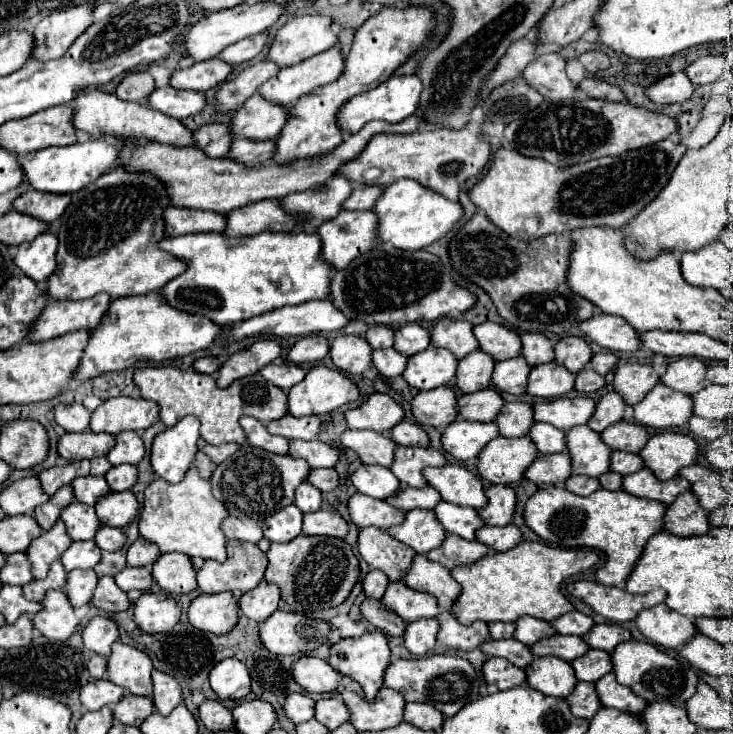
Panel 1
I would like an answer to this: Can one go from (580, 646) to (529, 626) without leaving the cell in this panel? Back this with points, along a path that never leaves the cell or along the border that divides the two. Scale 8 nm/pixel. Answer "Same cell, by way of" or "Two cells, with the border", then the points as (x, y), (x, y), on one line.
Two cells, with the border (528, 646), (533, 645), (533, 643), (539, 642), (541, 639), (546, 639), (547, 637), (552, 637), (556, 634)

